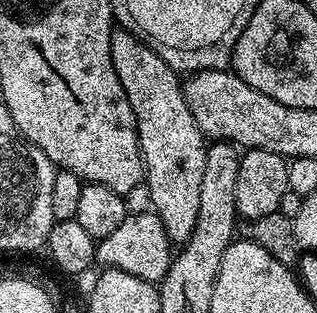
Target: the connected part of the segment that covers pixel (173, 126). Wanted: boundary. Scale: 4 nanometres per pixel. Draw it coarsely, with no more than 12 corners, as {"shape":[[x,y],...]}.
{"shape":[[129,30],[111,64],[152,213],[184,244],[206,136],[178,71]]}

